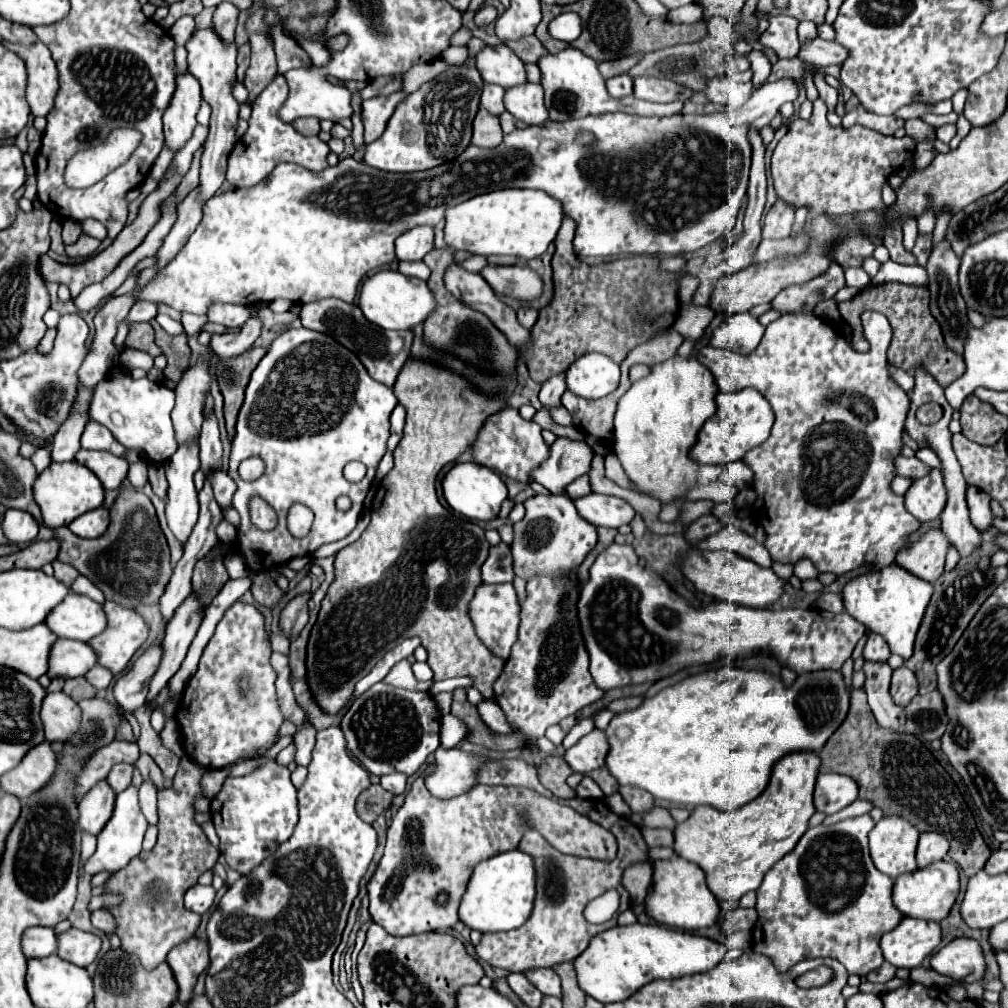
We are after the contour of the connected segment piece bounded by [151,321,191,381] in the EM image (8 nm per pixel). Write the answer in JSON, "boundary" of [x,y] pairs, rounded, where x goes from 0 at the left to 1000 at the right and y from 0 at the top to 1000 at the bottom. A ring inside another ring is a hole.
{"boundary":[[[150,318],[150,322],[154,324],[154,340],[160,344],[160,348],[166,354],[166,364],[164,364],[164,374],[178,378],[182,368],[188,364],[188,352],[189,346],[186,342],[186,332],[166,332],[166,328],[162,328],[158,322],[154,322],[154,318]]]}

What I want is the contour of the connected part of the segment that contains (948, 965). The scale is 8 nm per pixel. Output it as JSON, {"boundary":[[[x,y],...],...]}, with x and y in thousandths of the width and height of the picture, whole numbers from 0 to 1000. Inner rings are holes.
{"boundary":[[[947,932],[924,949],[924,959],[947,973],[971,975],[979,965],[973,938],[967,932]]]}

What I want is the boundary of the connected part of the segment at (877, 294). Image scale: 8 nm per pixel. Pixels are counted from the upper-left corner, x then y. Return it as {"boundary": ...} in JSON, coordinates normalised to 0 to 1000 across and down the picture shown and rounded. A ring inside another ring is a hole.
{"boundary":[[[878,281],[878,283],[866,283],[862,287],[852,289],[850,295],[844,299],[832,301],[832,309],[836,316],[844,325],[844,343],[849,348],[855,349],[862,346],[863,342],[856,332],[854,311],[856,309],[872,309],[876,311],[884,324],[886,324],[886,336],[884,344],[880,346],[880,356],[884,362],[896,364],[898,368],[908,368],[908,364],[918,362],[920,368],[936,382],[939,384],[943,378],[947,378],[955,368],[955,352],[949,352],[938,344],[934,324],[928,320],[926,313],[922,311],[922,287],[920,285],[904,285],[896,281]]]}

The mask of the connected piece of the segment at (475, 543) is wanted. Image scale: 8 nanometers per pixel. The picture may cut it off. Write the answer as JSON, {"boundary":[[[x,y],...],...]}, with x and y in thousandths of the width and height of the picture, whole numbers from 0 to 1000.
{"boundary":[[[410,356],[400,362],[390,388],[396,400],[404,406],[402,428],[394,445],[390,447],[392,463],[378,477],[378,489],[374,489],[370,497],[366,523],[352,539],[344,541],[332,551],[332,576],[318,598],[316,612],[305,640],[305,680],[309,691],[324,709],[332,709],[346,695],[352,678],[362,672],[368,662],[394,640],[396,634],[410,630],[414,630],[418,640],[424,644],[424,658],[432,668],[432,676],[445,672],[467,672],[469,682],[481,693],[489,693],[487,680],[501,660],[499,654],[489,650],[479,636],[473,634],[465,612],[465,598],[477,580],[477,561],[485,551],[485,537],[473,519],[465,515],[447,515],[447,507],[436,499],[432,483],[436,467],[445,461],[445,457],[453,457],[467,443],[479,418],[487,410],[495,408],[499,398],[471,390],[457,374]]]}

